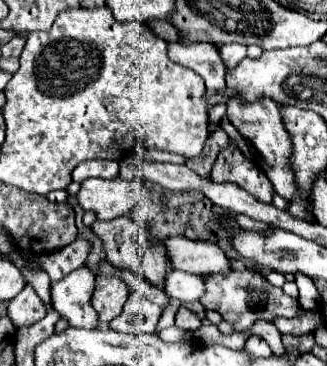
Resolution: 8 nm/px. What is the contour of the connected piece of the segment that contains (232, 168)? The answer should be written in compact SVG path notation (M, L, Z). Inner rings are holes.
M223 148L219 152L219 156L213 164L213 170L211 170L211 180L213 182L235 182L261 202L265 202L265 198L273 198L273 186L269 184L269 178L265 176L265 172L259 170L259 166L255 162L251 162L239 148Z

